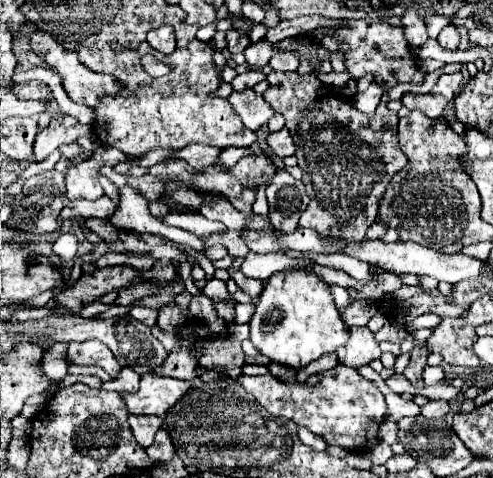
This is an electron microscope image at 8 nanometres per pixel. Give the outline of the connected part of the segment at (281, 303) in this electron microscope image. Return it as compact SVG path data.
M292 270L272 274L258 296L256 312L250 318L250 340L262 356L300 370L326 352L334 352L348 340L348 330L336 310L330 286L314 272Z

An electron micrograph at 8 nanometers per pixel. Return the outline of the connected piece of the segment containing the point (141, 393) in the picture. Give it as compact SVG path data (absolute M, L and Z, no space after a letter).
M142 374L140 390L136 394L122 394L130 414L154 414L164 416L172 406L176 406L184 394L192 388L186 380L176 380L170 376L154 376Z

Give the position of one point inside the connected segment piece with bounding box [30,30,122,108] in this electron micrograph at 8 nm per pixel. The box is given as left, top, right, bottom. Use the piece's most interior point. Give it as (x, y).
(85, 87)

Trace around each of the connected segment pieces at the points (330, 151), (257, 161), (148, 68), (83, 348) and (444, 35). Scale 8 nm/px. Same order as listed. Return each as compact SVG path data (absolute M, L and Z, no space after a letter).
M268 72L266 80L270 88L262 98L286 118L286 128L296 144L298 166L304 170L302 182L310 196L310 204L302 212L300 226L312 228L324 238L346 238L348 242L362 240L370 224L378 218L378 202L386 192L386 186L398 170L406 168L408 162L398 146L398 114L390 112L386 106L378 106L374 114L364 114L354 108L350 98L334 94L332 88L326 88L314 74L300 76L298 72Z
M258 152L258 154L250 154L250 156L244 156L242 160L238 160L238 164L234 168L230 168L230 172L236 174L238 180L248 182L248 188L252 188L254 186L254 178L260 178L262 174L274 176L276 168L274 168L274 164L272 164L268 154Z
M147 54L141 58L141 64L145 71L152 76L166 76L172 68L164 62L160 62L158 58L154 58L151 54Z
M86 340L86 342L70 342L66 358L72 364L98 364L102 366L112 378L120 372L120 362L112 354L112 350L98 340Z
M448 24L448 26L440 32L438 40L440 40L440 44L442 44L444 48L454 50L454 48L458 48L458 44L460 44L460 34L458 34L458 30L456 30L452 24Z

